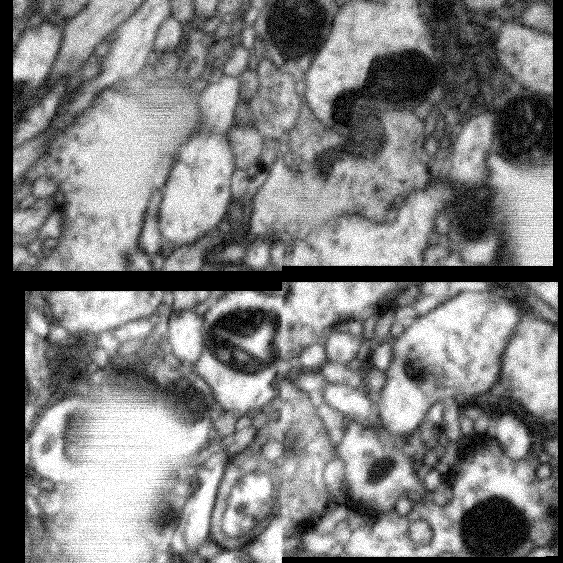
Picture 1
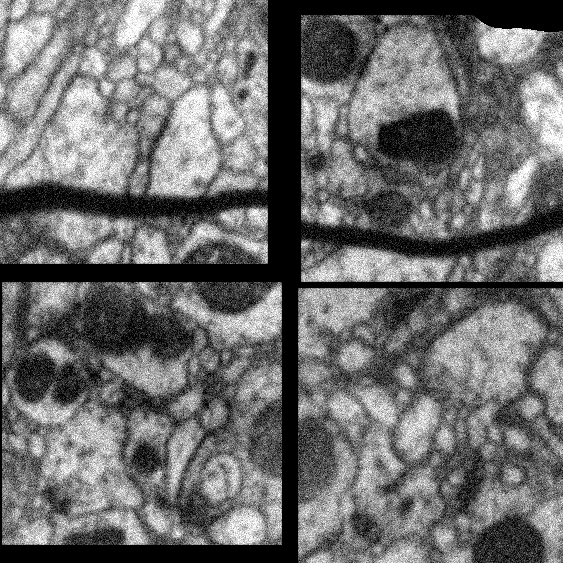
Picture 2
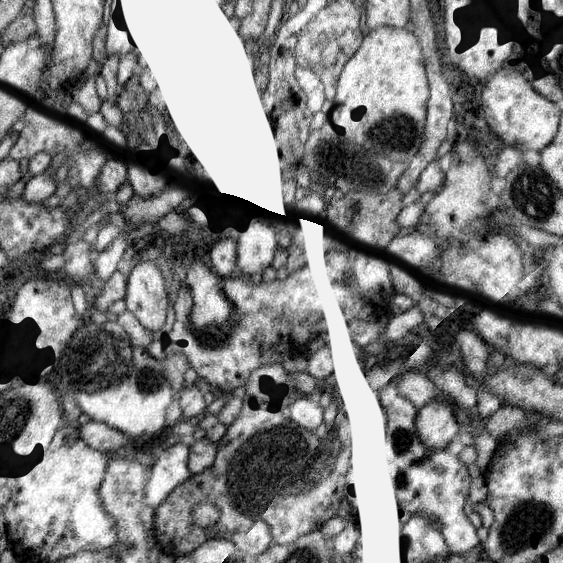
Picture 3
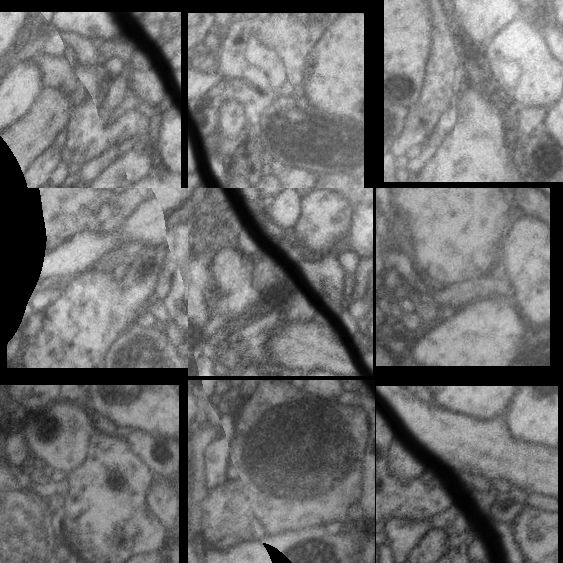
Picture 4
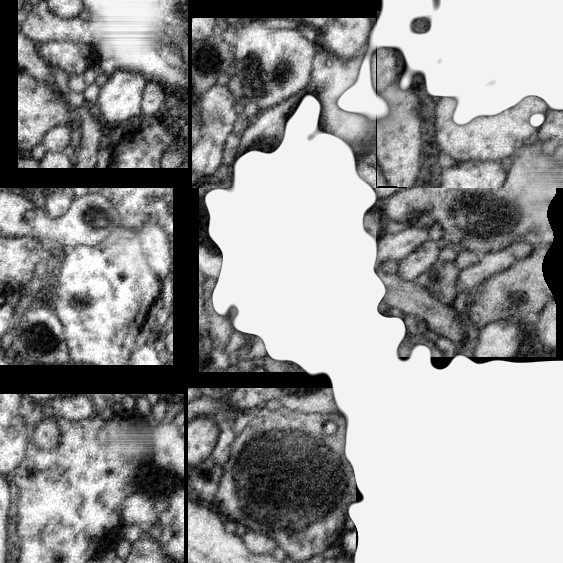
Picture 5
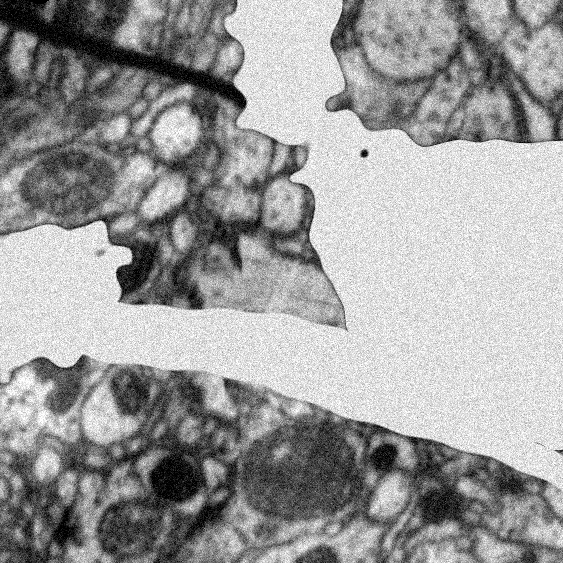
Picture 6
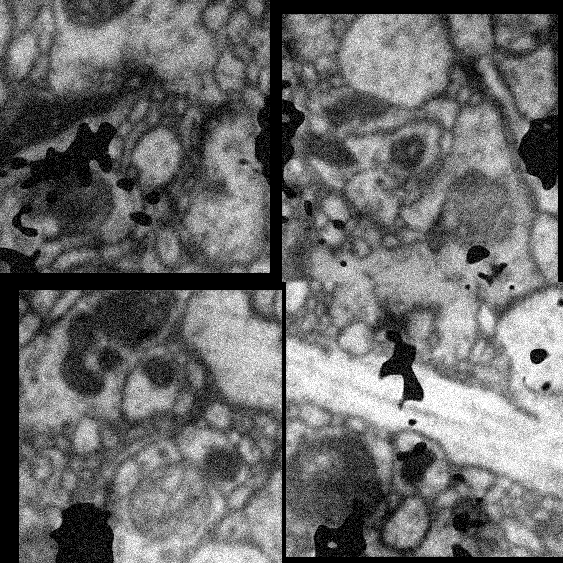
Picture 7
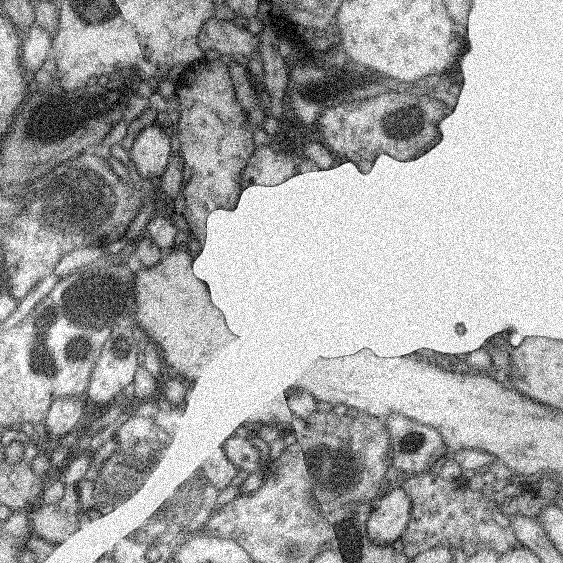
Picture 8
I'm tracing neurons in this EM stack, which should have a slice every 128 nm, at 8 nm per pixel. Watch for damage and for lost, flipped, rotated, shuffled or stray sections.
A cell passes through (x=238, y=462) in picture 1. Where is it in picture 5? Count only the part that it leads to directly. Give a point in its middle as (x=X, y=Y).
(x=283, y=476)

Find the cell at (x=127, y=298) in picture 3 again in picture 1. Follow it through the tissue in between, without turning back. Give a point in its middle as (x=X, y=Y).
(x=184, y=328)

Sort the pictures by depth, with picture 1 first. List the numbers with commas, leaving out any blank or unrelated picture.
1, 2, 3, 4, 5, 6, 7, 8

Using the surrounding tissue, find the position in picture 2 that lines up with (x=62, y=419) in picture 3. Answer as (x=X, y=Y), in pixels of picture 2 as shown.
(x=88, y=379)

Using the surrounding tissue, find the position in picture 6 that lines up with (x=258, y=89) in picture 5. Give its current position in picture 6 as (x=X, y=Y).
(x=125, y=382)

